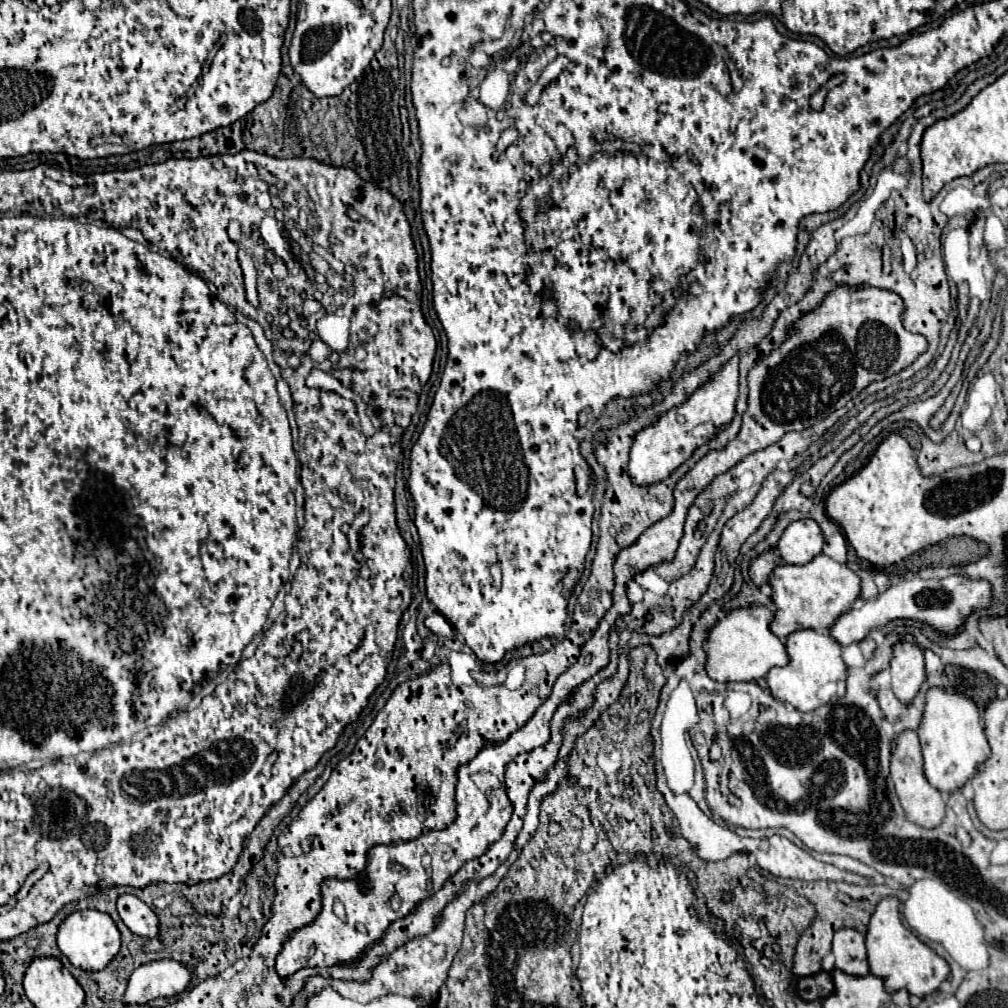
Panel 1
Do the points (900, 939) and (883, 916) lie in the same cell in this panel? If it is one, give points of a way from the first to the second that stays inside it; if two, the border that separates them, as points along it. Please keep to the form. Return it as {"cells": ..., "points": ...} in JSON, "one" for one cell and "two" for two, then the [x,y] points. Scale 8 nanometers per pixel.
{"cells":"one","points":[[895,928]]}

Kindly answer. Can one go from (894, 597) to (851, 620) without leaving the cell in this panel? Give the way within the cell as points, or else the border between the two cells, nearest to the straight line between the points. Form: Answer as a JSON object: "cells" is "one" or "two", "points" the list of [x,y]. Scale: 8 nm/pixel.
{"cells":"one","points":[[872,614]]}

